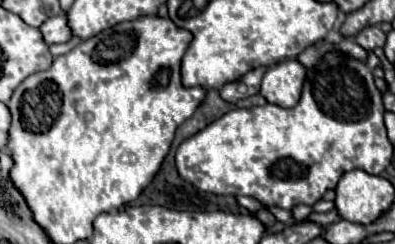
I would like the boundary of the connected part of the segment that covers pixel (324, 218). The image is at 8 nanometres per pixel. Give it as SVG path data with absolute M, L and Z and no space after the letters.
M313 211L305 221L311 221L311 223L317 223L317 225L325 227L325 225L329 225L333 221L339 221L339 215L335 211L327 211L327 213L315 213Z

